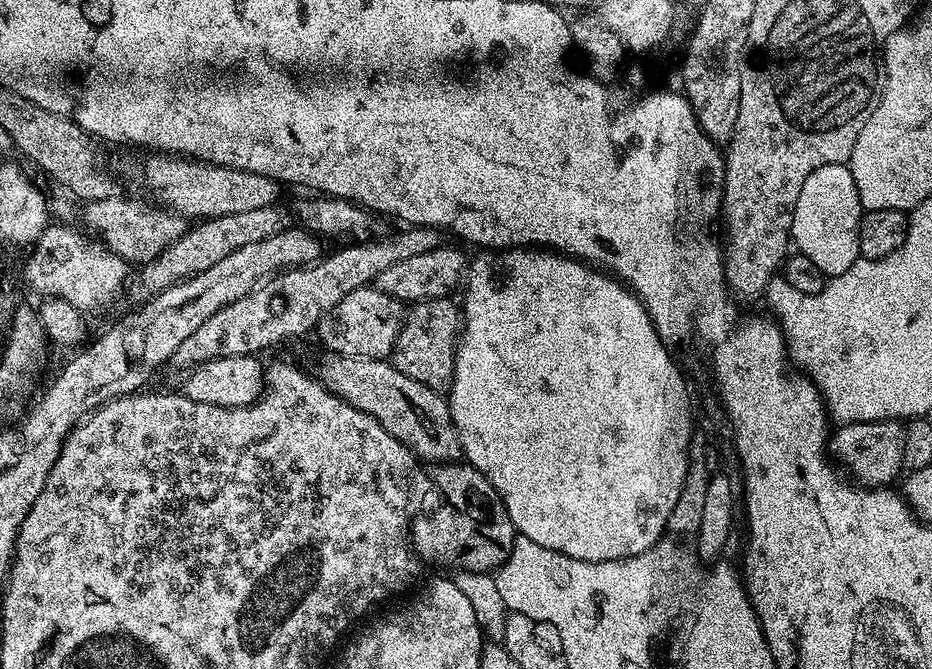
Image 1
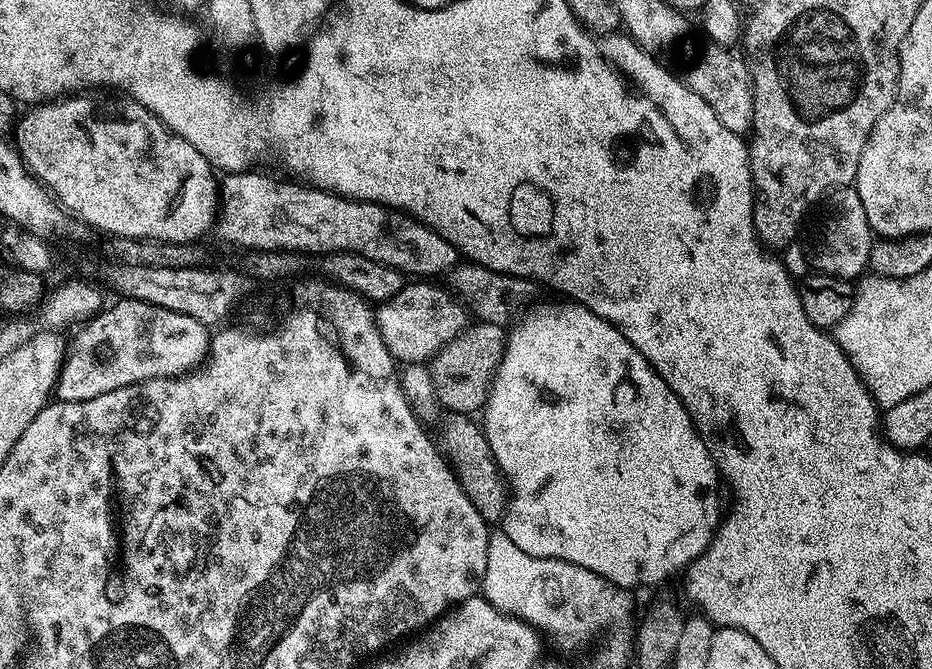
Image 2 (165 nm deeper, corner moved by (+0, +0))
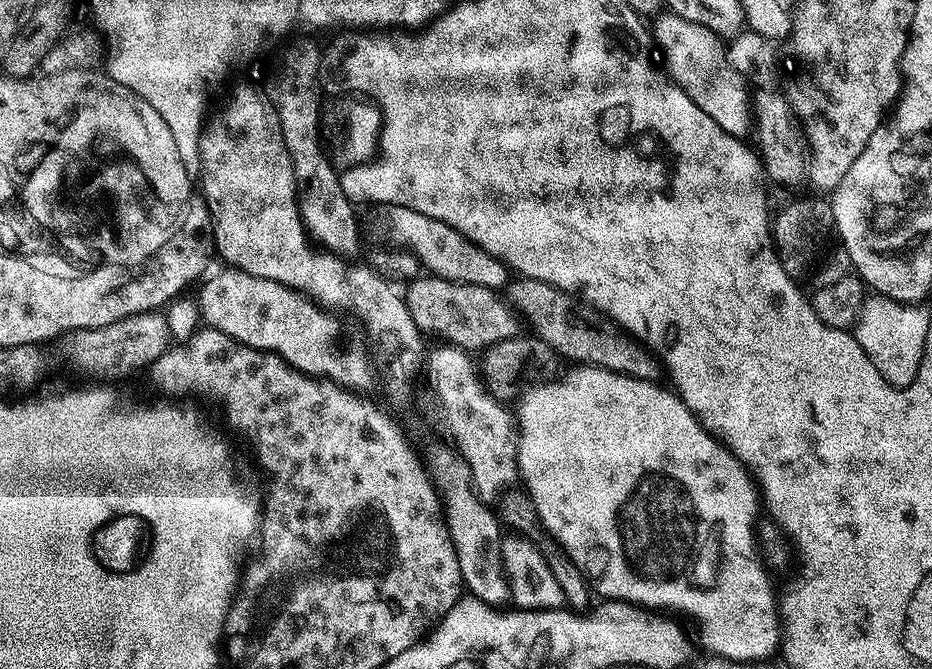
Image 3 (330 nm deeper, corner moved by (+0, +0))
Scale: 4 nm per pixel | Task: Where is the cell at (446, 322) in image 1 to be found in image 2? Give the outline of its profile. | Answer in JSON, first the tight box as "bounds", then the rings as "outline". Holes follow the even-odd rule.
{"bounds":[430,322,506,416],"outline":[[[472,322],[436,352],[430,361],[430,371],[441,409],[462,416],[472,416],[483,409],[492,376],[504,353],[505,339],[506,332],[501,325]]]}

